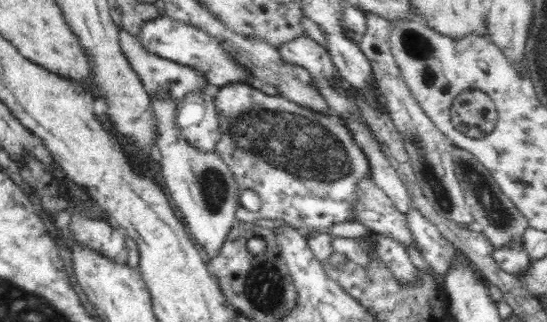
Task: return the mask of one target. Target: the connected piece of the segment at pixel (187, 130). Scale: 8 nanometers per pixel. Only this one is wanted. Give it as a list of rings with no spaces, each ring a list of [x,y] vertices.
[[[212,88],[186,93],[177,100],[175,121],[183,137],[196,149],[215,151],[220,139],[221,123]]]

